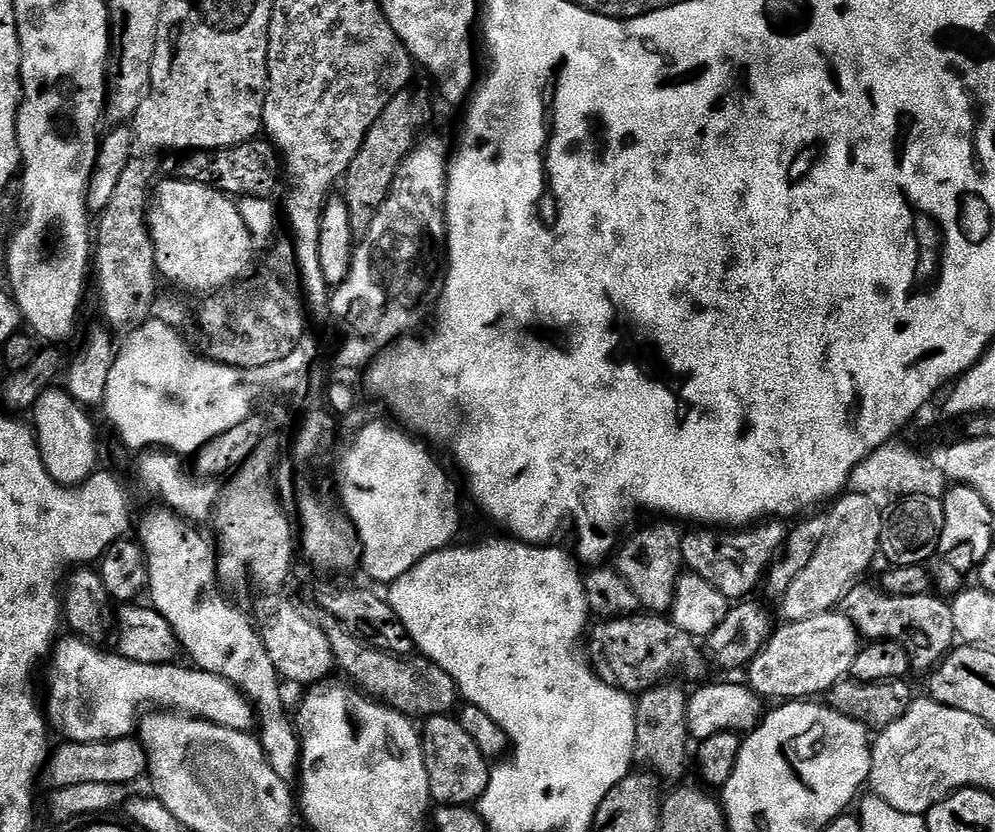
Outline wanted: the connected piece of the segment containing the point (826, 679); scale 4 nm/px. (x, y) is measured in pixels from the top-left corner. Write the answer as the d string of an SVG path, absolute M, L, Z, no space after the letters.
M823 612L814 614L814 618L781 625L746 666L746 683L757 696L765 701L776 700L772 702L816 698L819 692L827 693L851 673L854 658L862 647L862 637L843 612Z

